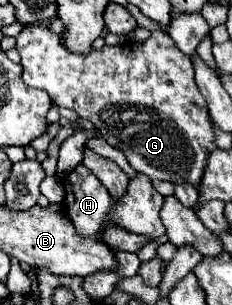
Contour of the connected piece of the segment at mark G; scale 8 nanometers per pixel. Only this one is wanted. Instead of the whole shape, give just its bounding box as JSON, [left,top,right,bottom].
[16,25,216,191]

